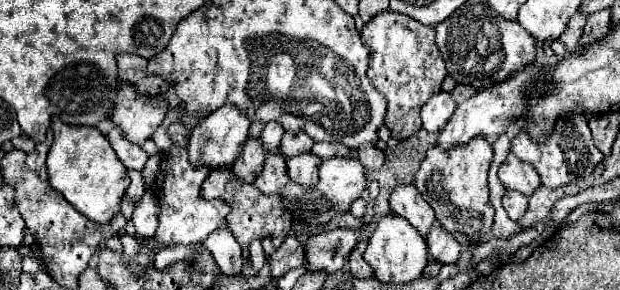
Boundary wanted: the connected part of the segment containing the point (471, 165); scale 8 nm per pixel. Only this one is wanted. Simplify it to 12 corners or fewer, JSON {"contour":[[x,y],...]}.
{"contour":[[430,147],[414,185],[460,245],[482,241],[492,147]]}

